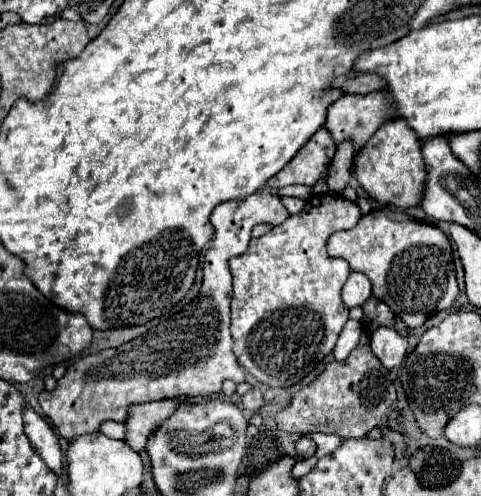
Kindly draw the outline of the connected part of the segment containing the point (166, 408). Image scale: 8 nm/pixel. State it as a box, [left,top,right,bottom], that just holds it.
[123,400,177,450]

